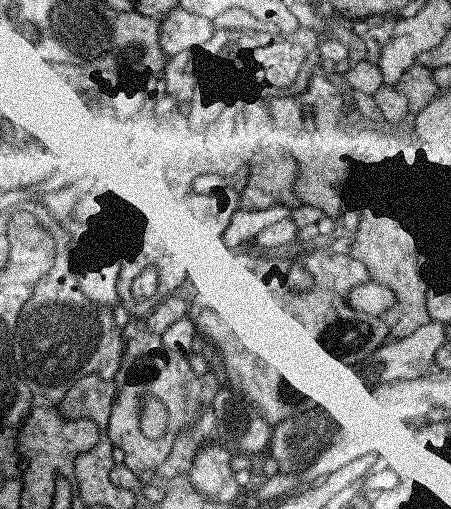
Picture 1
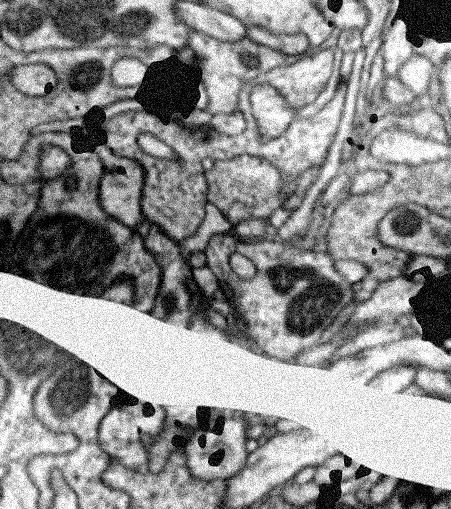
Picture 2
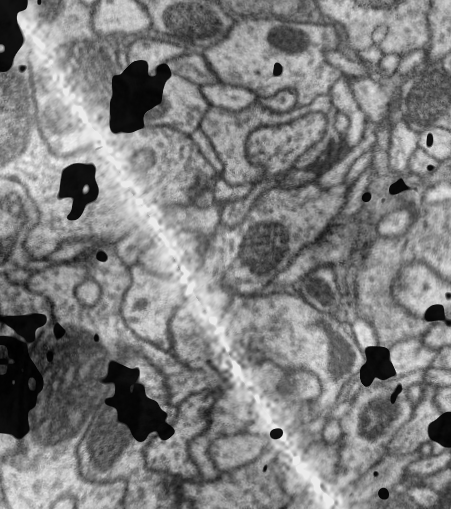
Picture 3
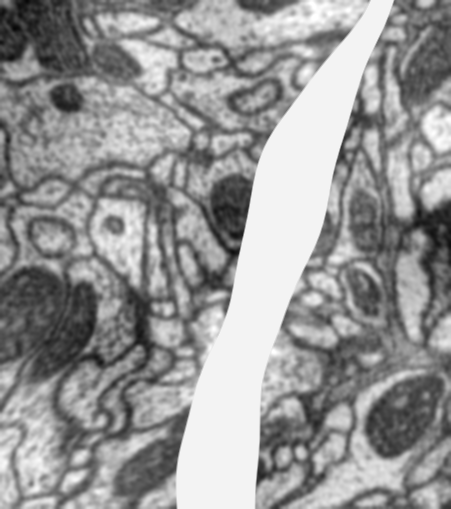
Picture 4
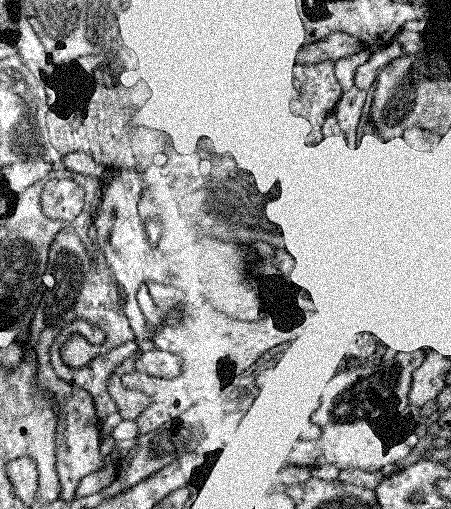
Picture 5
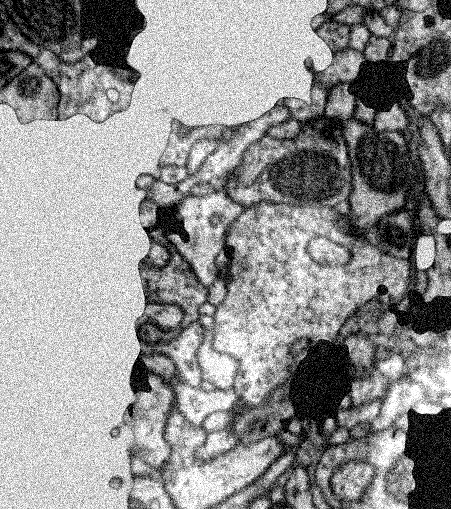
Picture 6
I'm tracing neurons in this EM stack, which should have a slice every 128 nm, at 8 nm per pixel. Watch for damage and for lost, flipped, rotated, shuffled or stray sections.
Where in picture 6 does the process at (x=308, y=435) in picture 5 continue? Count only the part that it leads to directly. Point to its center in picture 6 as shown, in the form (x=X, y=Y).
(x=393, y=366)

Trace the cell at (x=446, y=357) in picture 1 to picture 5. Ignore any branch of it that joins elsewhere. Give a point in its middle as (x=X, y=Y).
(x=449, y=396)

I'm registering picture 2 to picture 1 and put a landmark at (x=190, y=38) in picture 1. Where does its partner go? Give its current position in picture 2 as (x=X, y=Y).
(x=195, y=19)

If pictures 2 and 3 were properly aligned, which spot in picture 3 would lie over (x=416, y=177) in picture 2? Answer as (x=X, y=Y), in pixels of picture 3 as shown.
(x=421, y=226)

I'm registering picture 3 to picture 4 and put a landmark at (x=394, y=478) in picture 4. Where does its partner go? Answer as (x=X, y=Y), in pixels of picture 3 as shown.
(x=381, y=465)

